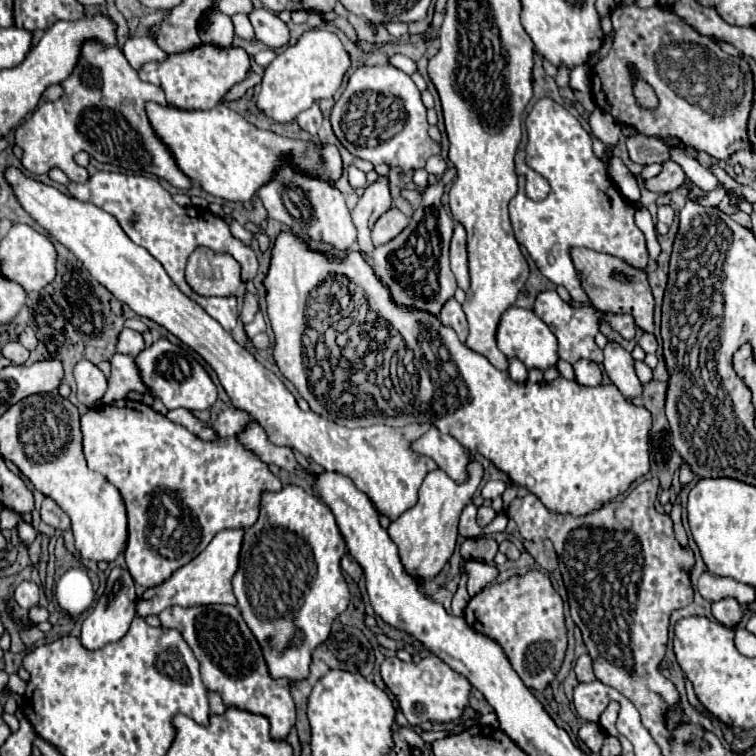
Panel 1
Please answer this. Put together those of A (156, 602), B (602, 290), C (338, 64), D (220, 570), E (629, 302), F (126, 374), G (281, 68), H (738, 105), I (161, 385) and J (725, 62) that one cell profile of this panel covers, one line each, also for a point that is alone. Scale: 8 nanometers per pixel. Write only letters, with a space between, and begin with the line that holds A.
A D
B E
C G
F
H J
I

